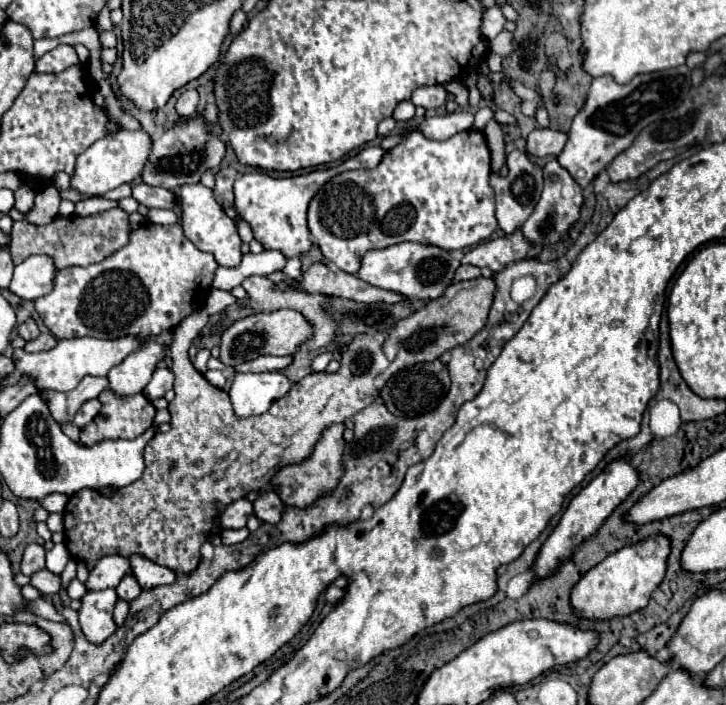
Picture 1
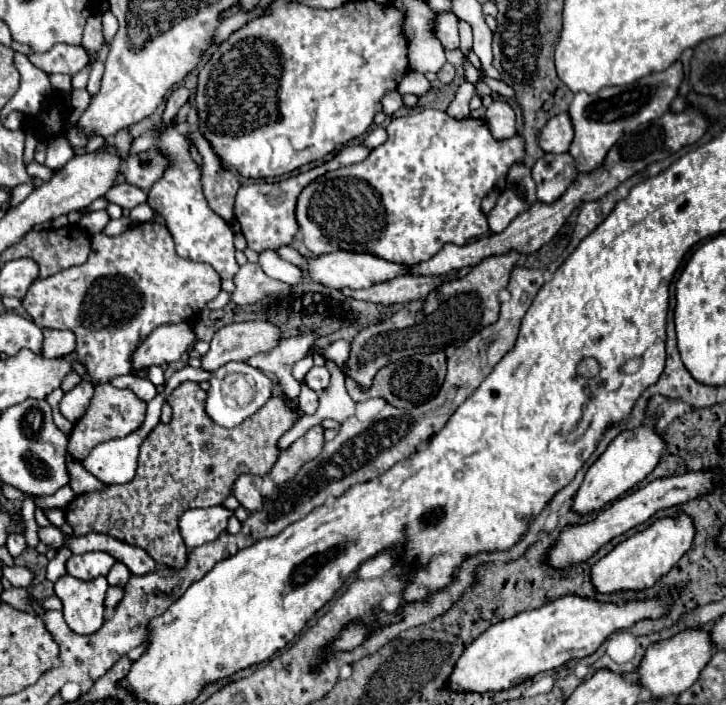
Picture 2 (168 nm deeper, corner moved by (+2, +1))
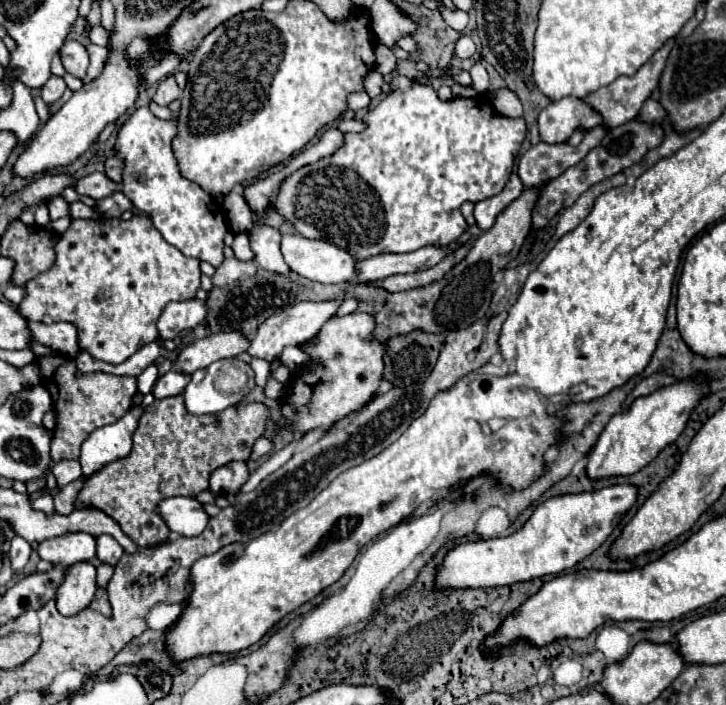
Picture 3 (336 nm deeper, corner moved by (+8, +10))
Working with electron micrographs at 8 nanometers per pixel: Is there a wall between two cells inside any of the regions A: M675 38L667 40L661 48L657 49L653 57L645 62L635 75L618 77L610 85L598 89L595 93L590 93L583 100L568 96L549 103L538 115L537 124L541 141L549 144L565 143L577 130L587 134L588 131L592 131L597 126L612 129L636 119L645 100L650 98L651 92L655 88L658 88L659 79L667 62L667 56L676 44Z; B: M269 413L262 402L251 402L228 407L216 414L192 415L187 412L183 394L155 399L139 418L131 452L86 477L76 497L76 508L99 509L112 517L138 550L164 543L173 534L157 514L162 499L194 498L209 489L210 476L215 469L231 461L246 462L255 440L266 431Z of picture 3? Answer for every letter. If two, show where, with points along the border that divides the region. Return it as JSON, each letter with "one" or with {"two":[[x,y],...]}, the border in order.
{"A":{"two":[[582,100],[585,100],[601,115],[602,125]]},"B":"one"}

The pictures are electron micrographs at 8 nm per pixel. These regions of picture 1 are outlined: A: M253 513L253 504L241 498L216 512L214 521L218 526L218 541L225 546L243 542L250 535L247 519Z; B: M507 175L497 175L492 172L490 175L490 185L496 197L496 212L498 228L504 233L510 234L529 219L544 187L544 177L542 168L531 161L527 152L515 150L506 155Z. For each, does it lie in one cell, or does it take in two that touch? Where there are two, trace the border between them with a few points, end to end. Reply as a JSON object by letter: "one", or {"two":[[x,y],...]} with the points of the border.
{"A":{"two":[[245,527],[226,528],[218,533]]},"B":"one"}

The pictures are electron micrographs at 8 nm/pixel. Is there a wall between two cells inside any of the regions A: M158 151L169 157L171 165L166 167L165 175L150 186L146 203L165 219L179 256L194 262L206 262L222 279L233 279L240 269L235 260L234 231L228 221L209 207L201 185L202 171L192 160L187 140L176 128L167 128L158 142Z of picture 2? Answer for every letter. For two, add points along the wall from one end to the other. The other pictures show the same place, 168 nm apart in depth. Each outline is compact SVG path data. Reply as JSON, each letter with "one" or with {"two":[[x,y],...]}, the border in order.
{"A":"one"}

